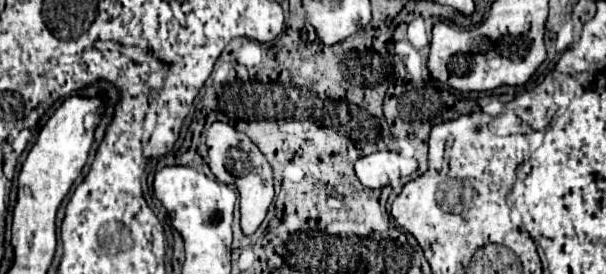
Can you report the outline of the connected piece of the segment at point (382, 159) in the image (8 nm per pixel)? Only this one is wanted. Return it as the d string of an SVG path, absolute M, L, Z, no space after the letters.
M379 151L373 155L365 155L355 163L357 179L365 187L373 187L373 189L407 179L415 171L417 171L415 159L407 159L393 151Z

